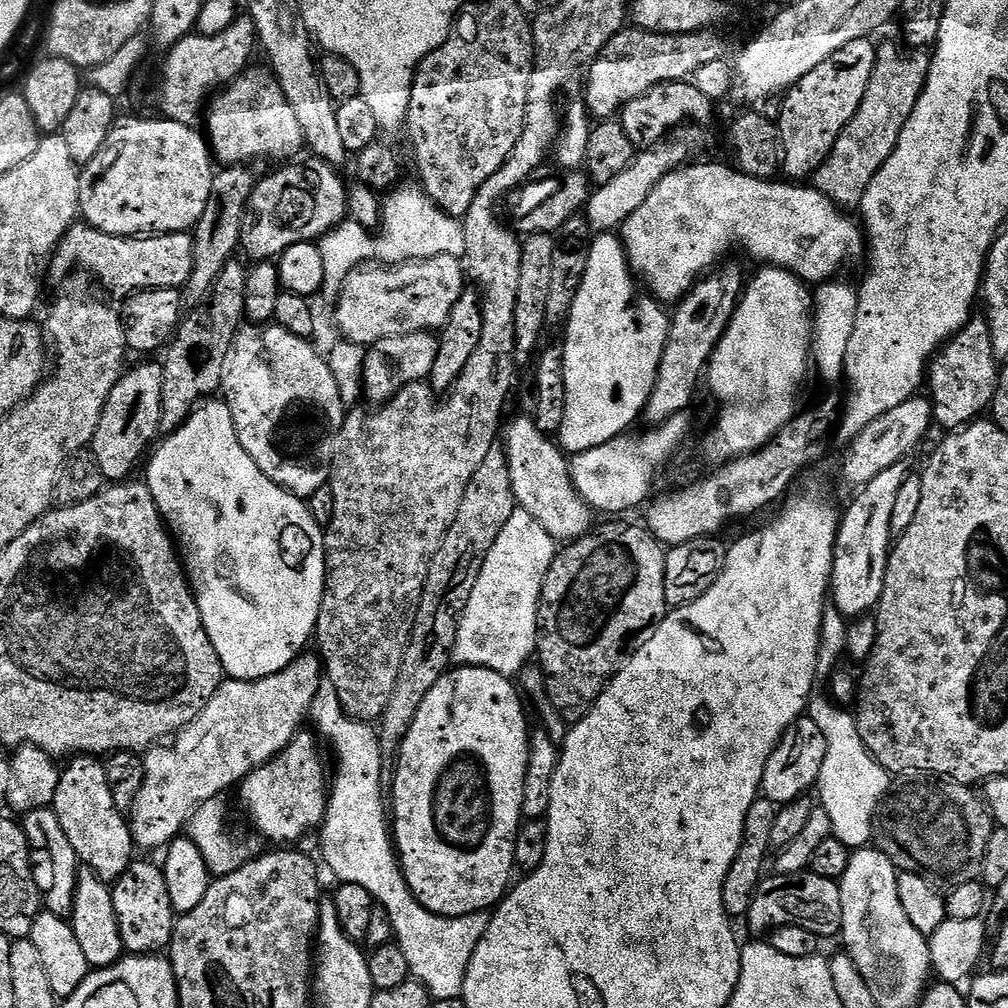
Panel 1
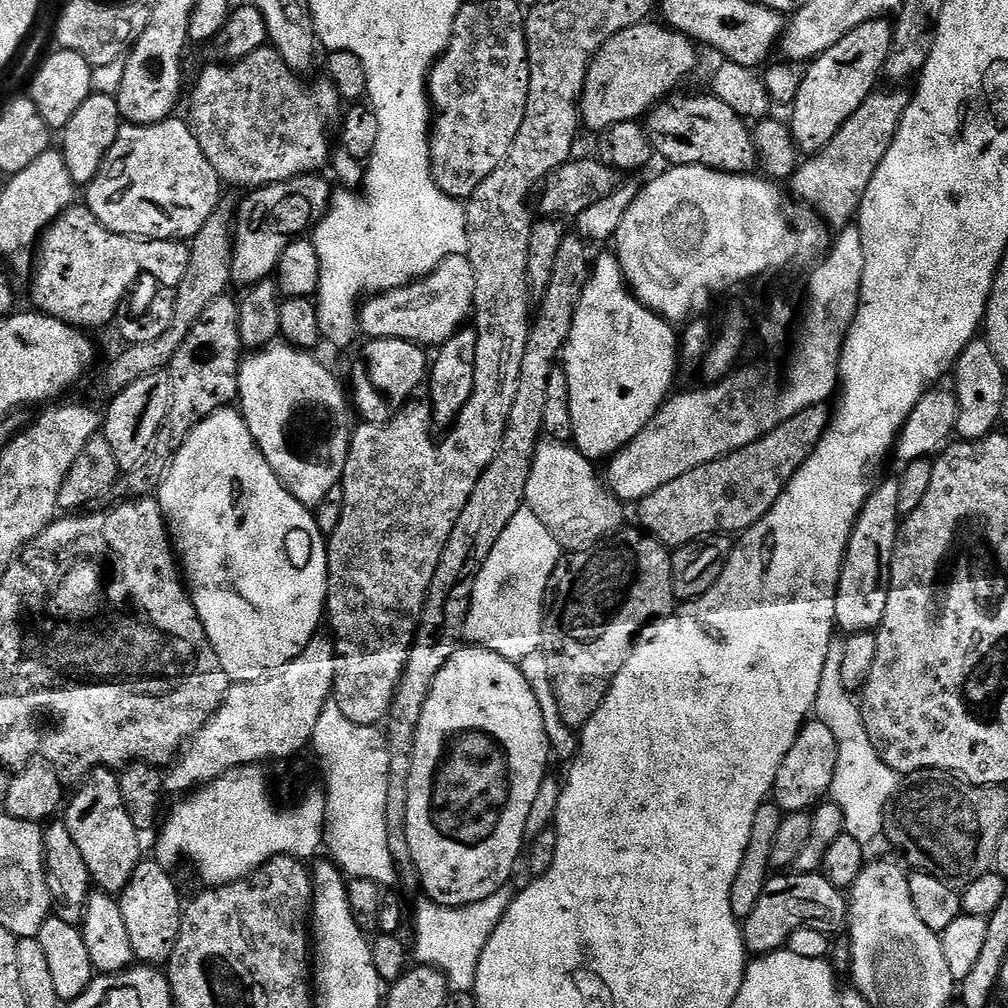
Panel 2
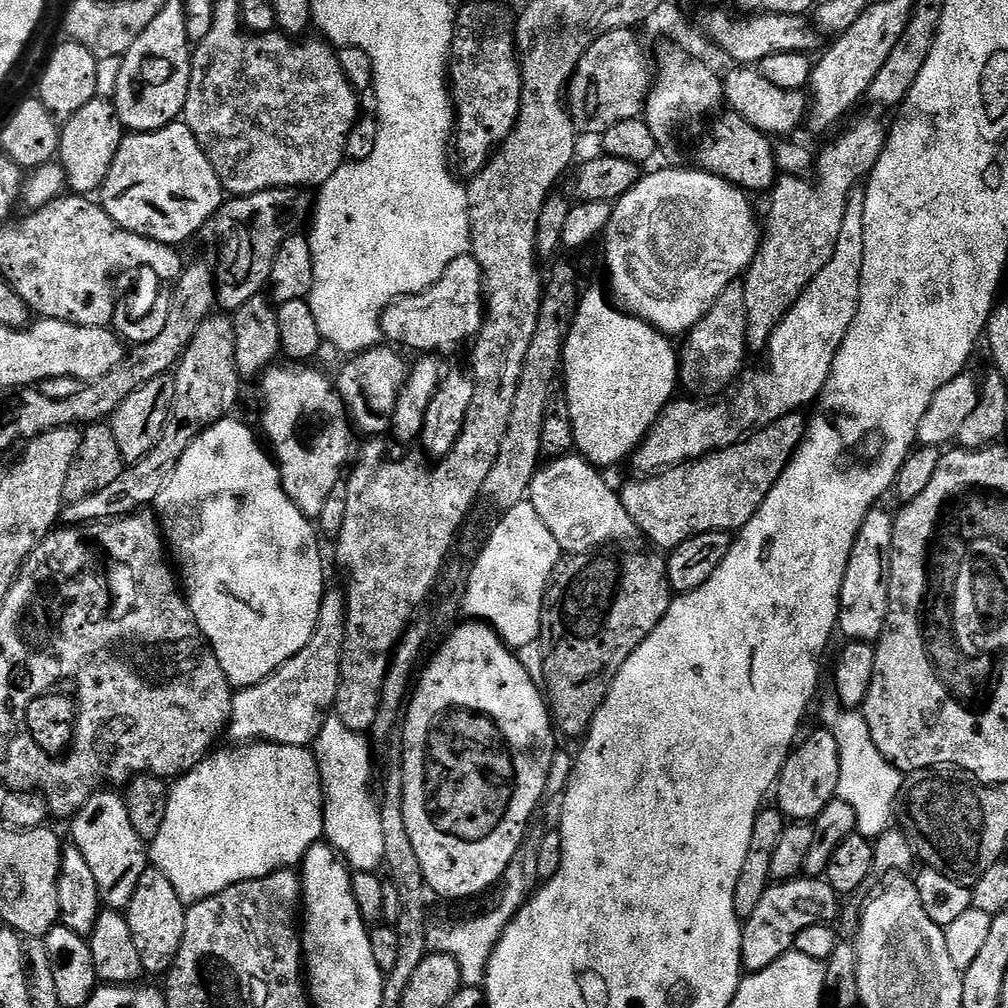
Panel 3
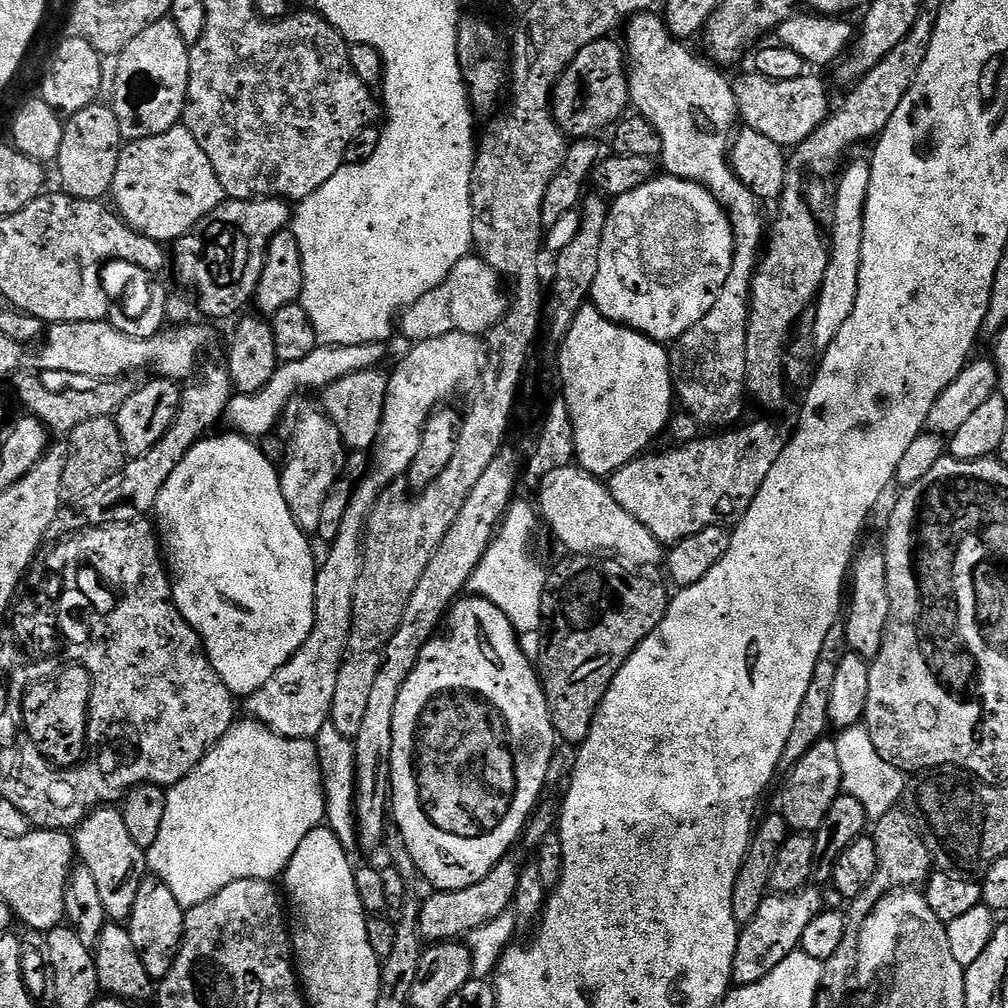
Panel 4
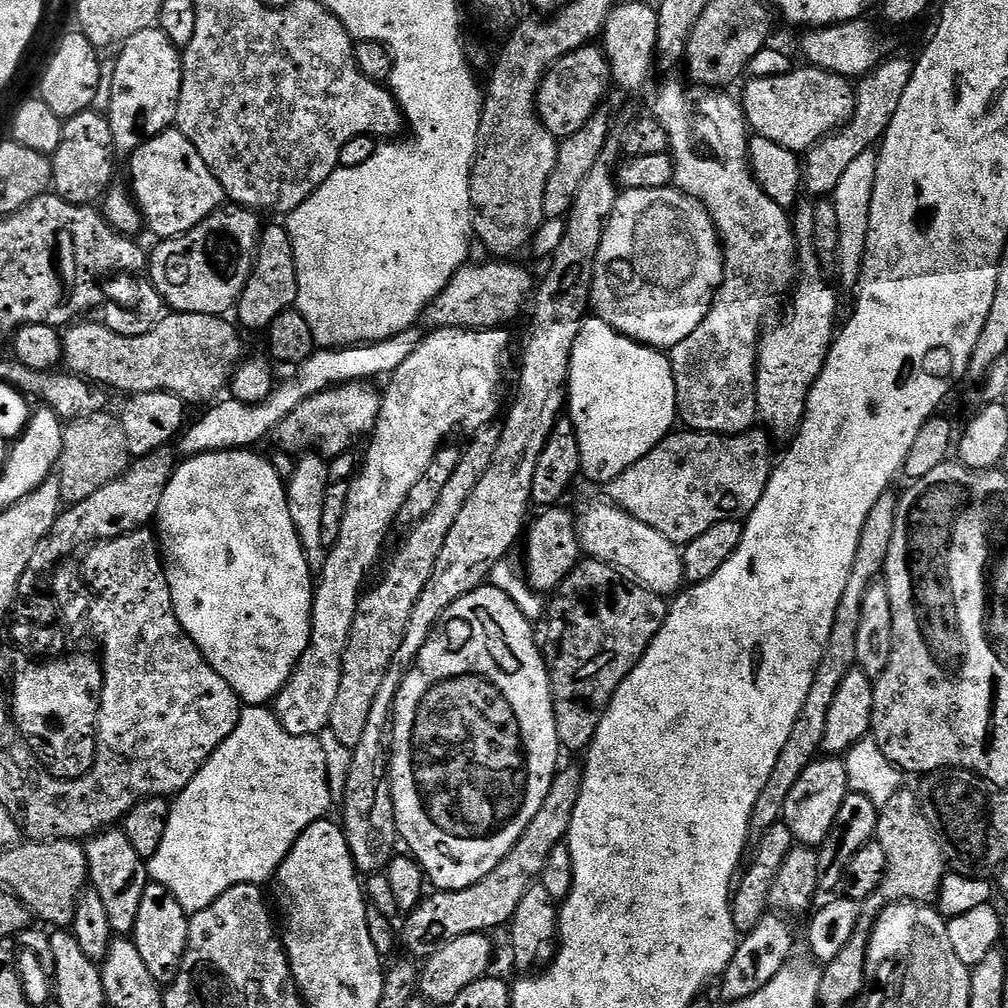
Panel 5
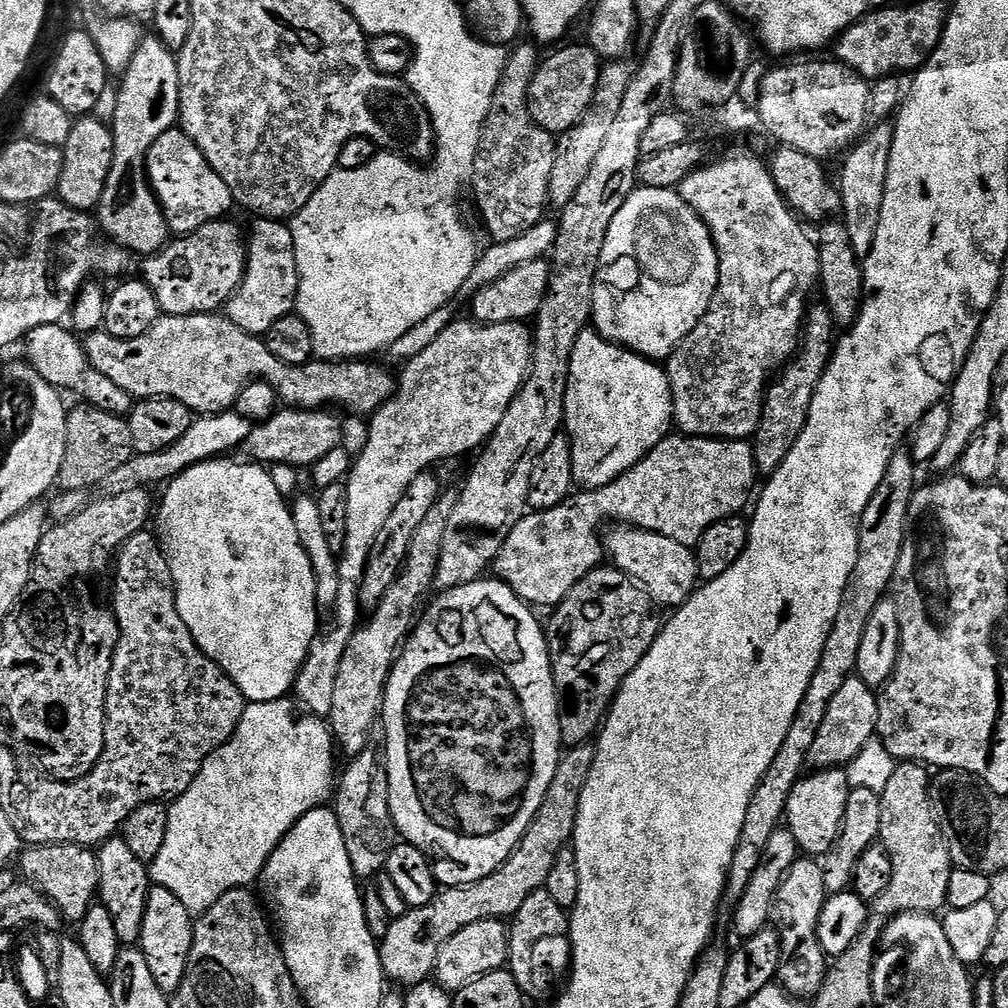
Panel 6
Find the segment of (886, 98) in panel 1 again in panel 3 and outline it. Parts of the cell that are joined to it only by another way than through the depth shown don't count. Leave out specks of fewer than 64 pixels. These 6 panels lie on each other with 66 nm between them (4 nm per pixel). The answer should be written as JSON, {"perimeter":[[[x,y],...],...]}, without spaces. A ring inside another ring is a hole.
{"perimeter":[[[860,116],[837,138],[836,144],[828,144],[818,152],[814,160],[816,184],[807,184],[804,178],[784,174],[772,185],[768,224],[766,220],[760,248],[742,277],[749,353],[763,353],[767,349],[768,340],[784,315],[792,309],[794,302],[798,302],[822,266],[830,262],[848,198],[861,181],[871,176],[885,139],[886,124],[872,116]]]}

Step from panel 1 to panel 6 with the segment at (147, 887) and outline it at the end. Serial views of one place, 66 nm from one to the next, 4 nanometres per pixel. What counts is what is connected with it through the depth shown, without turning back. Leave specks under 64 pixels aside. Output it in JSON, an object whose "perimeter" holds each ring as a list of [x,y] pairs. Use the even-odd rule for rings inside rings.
{"perimeter":[[[155,886],[149,887],[146,918],[142,918],[142,934],[138,947],[142,954],[146,954],[146,962],[150,966],[150,974],[154,974],[154,982],[158,982],[158,986],[166,993],[176,992],[186,974],[186,966],[192,949],[193,927],[193,913],[188,912],[186,906],[182,906],[182,902],[178,902],[178,898],[174,898],[174,894],[170,894],[170,890]]]}

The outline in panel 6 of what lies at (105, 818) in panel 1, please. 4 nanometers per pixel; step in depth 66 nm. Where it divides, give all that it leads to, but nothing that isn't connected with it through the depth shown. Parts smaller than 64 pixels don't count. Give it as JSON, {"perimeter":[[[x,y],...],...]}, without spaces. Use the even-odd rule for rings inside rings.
{"perimeter":[[[122,838],[105,840],[99,845],[96,852],[98,862],[98,893],[99,903],[110,910],[110,918],[114,921],[114,927],[118,933],[121,945],[139,945],[142,934],[142,918],[146,918],[146,902],[150,887],[150,868],[143,864],[133,852],[130,846]]]}

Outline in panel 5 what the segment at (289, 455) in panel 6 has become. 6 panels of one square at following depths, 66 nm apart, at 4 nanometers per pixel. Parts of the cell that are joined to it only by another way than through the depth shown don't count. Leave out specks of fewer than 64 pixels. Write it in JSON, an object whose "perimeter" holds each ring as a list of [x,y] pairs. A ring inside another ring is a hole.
{"perimeter":[[[363,383],[342,384],[328,388],[312,396],[298,410],[290,410],[286,418],[276,427],[274,440],[285,452],[304,454],[315,450],[325,458],[333,458],[349,451],[355,440],[363,441],[376,428],[380,413],[381,393],[375,392],[372,386]]]}

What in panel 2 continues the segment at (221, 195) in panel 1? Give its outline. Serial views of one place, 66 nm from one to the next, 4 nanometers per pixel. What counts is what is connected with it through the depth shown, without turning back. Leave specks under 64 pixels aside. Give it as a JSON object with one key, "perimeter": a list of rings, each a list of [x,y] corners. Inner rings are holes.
{"perimeter":[[[222,198],[218,202],[214,214],[210,214],[210,218],[206,218],[206,226],[202,226],[202,230],[198,230],[198,234],[192,237],[190,241],[190,266],[186,266],[186,275],[182,277],[182,282],[178,282],[178,286],[174,289],[174,322],[170,322],[170,330],[166,330],[166,334],[162,334],[162,338],[154,338],[154,342],[127,345],[123,349],[125,352],[118,353],[109,362],[108,377],[104,380],[104,388],[108,391],[108,394],[126,390],[126,386],[134,386],[134,382],[138,382],[138,378],[146,378],[146,374],[165,371],[174,358],[178,346],[182,346],[186,334],[190,334],[194,322],[198,322],[202,310],[206,310],[206,306],[210,306],[218,297],[225,295],[229,291],[228,284],[233,283],[234,217],[237,207],[238,204],[235,199],[232,201],[228,200],[228,198]]]}

